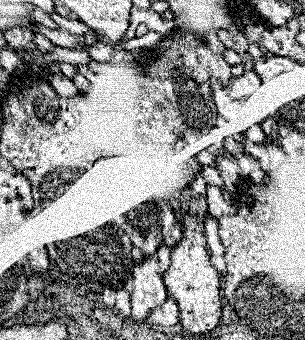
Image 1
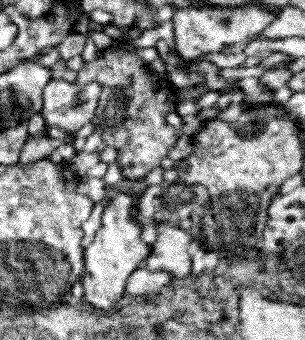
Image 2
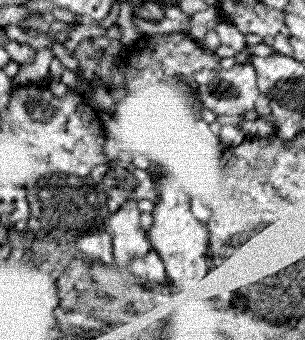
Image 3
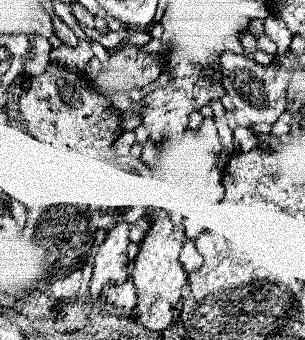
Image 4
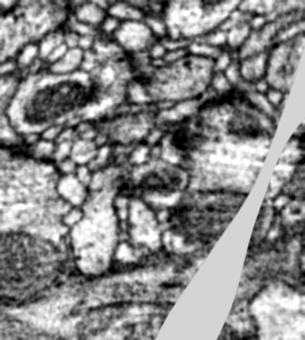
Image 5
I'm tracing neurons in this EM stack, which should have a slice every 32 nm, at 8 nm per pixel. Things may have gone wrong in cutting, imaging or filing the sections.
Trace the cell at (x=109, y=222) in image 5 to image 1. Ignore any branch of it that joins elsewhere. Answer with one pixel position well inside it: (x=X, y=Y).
(x=191, y=281)

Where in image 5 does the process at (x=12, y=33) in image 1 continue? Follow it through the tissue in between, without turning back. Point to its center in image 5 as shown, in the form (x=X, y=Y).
(x=256, y=67)

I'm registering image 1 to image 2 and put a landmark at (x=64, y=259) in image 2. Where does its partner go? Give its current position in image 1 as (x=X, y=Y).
(x=243, y=284)

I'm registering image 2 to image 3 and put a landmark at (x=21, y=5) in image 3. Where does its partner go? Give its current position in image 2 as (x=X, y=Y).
(x=282, y=38)

